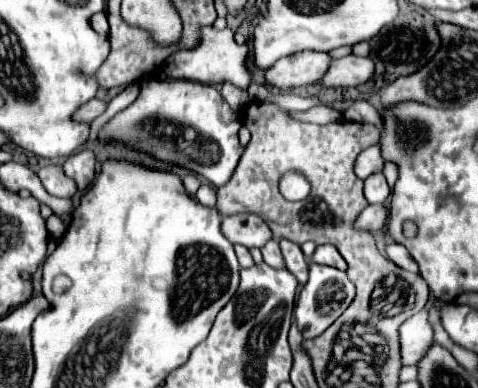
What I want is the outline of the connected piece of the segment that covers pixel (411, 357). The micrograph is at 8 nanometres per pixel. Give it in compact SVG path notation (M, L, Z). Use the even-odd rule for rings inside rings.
M421 311L401 325L401 355L403 365L417 365L419 359L433 345L433 325L429 323L429 311Z

